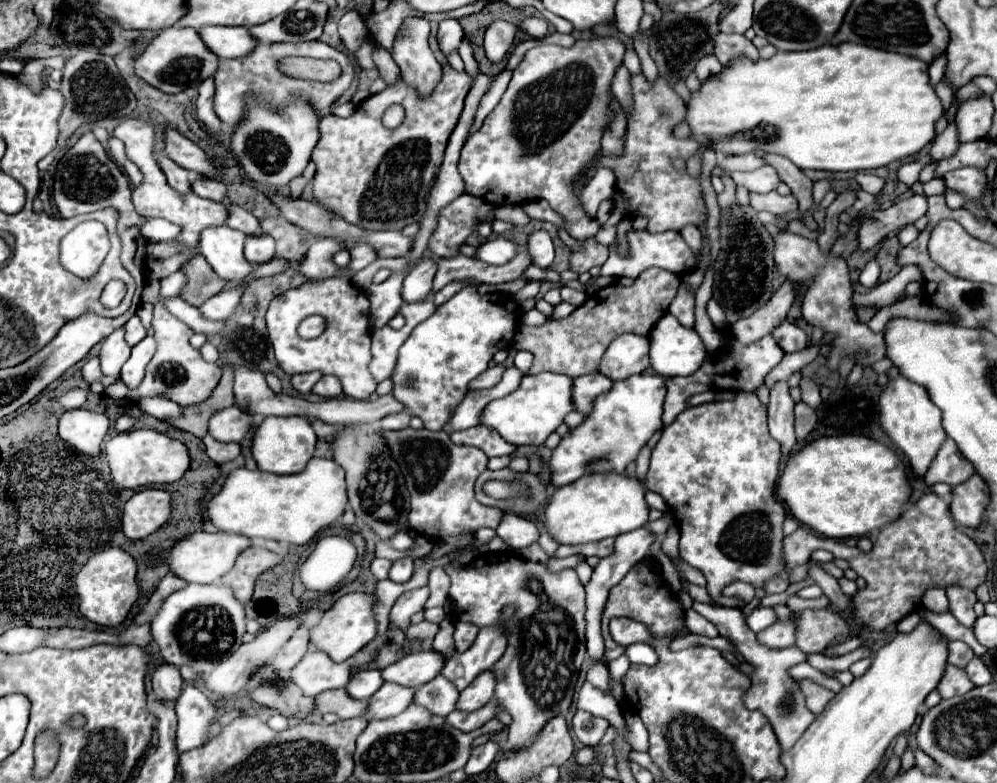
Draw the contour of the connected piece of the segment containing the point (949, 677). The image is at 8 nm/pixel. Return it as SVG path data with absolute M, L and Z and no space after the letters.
M947 666L945 670L945 676L941 678L941 696L943 698L953 698L953 696L961 696L969 690L975 688L975 684L969 680L969 676L961 670L961 668L955 668L955 666Z

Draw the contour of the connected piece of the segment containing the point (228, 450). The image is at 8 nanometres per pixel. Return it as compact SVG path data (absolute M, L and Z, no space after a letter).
M205 436L205 438L203 438L203 444L207 446L207 454L209 454L217 464L235 460L235 458L241 454L241 446L239 446L237 442L219 442L219 440L215 440L213 436Z

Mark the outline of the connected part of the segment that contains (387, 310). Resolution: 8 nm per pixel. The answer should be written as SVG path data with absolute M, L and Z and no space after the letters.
M389 276L385 282L381 284L371 284L367 288L367 298L371 302L369 308L369 328L371 330L379 330L383 326L387 326L387 322L399 312L403 300L399 296L401 290L401 280L403 276Z

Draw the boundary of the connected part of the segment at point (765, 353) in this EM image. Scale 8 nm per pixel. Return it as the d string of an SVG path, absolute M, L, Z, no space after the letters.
M721 326L717 328L717 332L721 332L723 336L723 350L719 354L707 354L707 358L703 360L701 368L685 378L667 378L667 396L665 396L665 404L663 404L663 422L665 426L671 424L687 406L689 406L689 398L701 392L709 392L709 390L745 390L745 392L755 392L761 384L763 378L767 376L767 372L771 368L775 368L781 358L783 358L783 350L777 346L777 342L773 340L773 336L763 336L761 340L753 342L753 344L739 344L733 336L731 336L731 328L729 326Z

